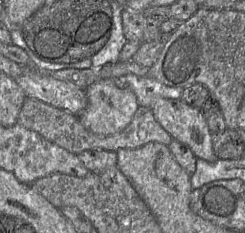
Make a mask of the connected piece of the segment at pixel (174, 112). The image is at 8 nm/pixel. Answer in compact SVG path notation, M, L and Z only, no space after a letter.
M161 98L153 103L151 111L156 121L164 130L167 131L173 139L187 145L196 158L208 162L215 162L218 159L212 147L212 134L209 130L206 118L200 109L189 106L181 99Z

